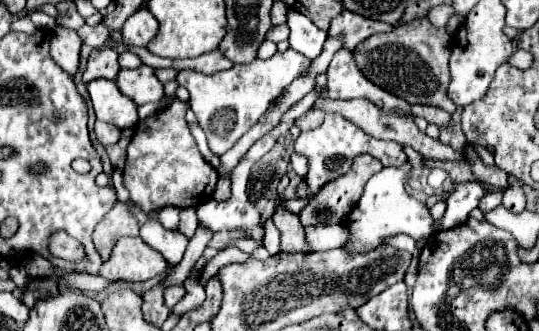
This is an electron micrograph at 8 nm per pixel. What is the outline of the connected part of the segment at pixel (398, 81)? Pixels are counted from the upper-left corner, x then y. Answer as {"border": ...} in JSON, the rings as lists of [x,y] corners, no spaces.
{"border":[[[424,18],[422,22],[414,20],[406,26],[398,26],[388,34],[374,34],[366,38],[354,48],[354,58],[362,74],[390,94],[396,94],[410,104],[438,106],[450,114],[456,110],[456,104],[446,96],[450,36],[444,28],[434,28],[428,18]]]}

